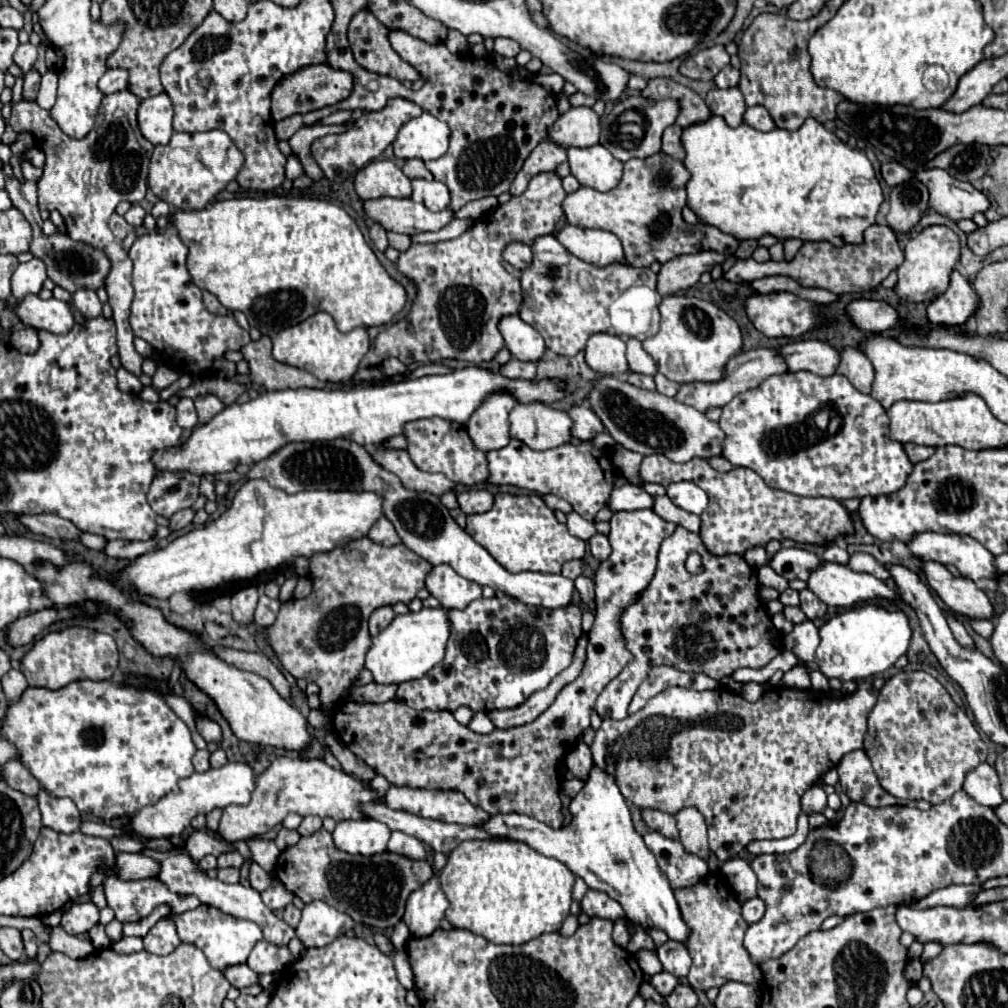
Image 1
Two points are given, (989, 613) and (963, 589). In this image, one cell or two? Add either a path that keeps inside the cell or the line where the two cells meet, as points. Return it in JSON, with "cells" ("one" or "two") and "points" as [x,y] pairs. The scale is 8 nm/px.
{"cells":"one","points":[[974,605]]}

